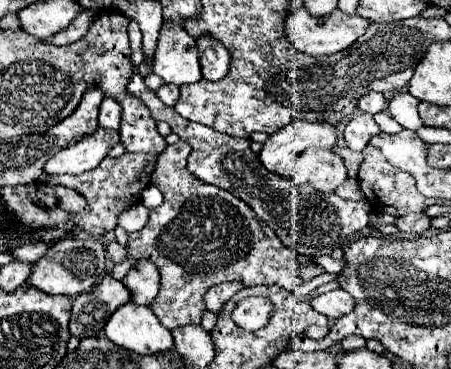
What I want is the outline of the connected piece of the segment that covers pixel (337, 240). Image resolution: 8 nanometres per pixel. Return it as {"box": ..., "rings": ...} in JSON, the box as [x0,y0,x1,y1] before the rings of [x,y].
{"box":[128,72,370,258],"rings":[[[134,72],[128,92],[132,96],[138,96],[152,112],[154,120],[164,120],[172,126],[172,132],[180,136],[180,140],[188,142],[192,146],[192,152],[188,156],[188,170],[200,178],[206,184],[214,184],[222,190],[232,192],[240,200],[244,200],[256,216],[266,222],[276,236],[296,250],[300,256],[314,258],[322,254],[332,254],[334,248],[344,248],[346,242],[360,232],[362,228],[368,226],[368,216],[370,216],[370,204],[368,202],[350,202],[342,200],[336,194],[322,194],[310,186],[294,186],[288,178],[282,178],[278,174],[268,172],[258,156],[250,150],[250,140],[246,138],[234,138],[220,134],[204,124],[184,120],[178,116],[172,108],[164,106],[160,98],[150,90],[144,80],[140,78],[138,72]]]}

